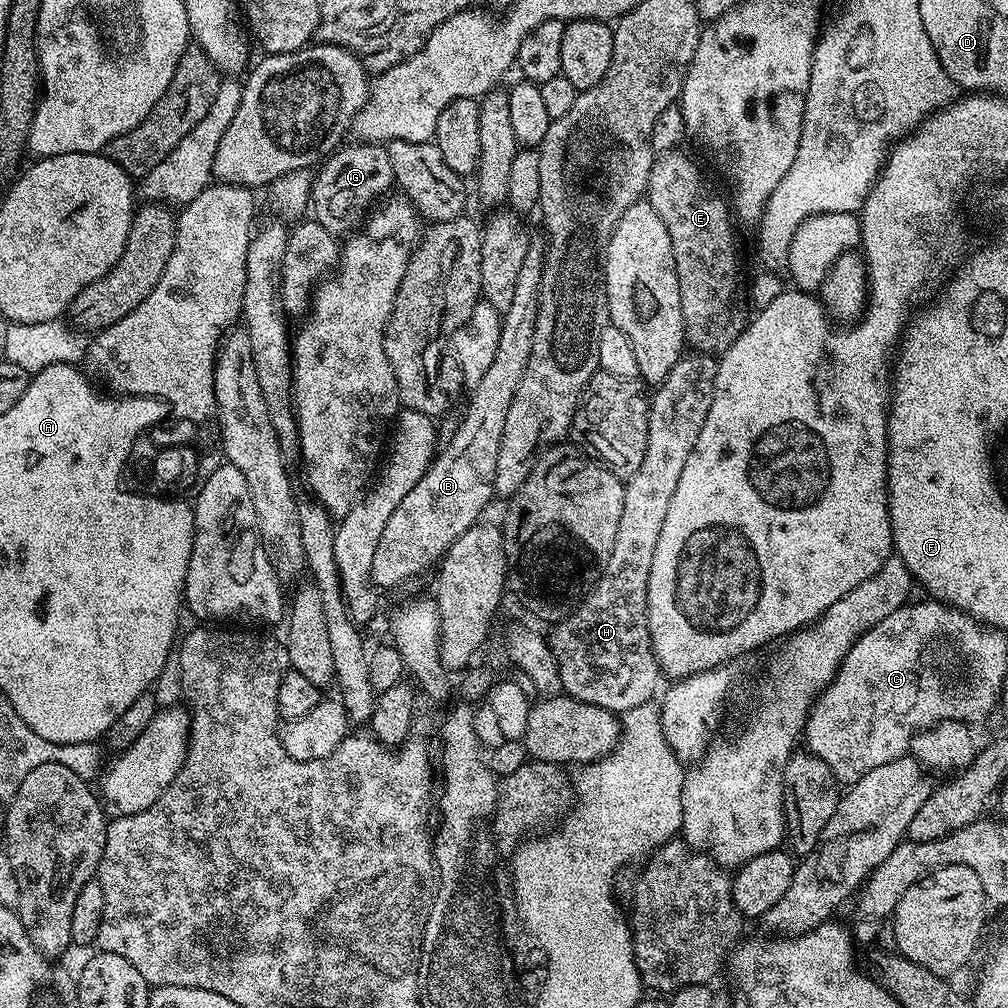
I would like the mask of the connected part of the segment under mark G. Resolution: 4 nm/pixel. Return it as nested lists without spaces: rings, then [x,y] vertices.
[[[380,142],[355,143],[349,148],[341,147],[327,157],[319,165],[312,182],[311,215],[334,234],[351,233],[365,219],[369,209],[389,191],[387,188],[392,188],[394,184],[390,155],[385,145]]]

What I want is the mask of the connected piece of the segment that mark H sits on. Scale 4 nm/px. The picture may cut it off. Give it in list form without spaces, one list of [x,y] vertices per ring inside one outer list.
[[[695,350],[689,351],[687,354],[680,357],[678,362],[674,362],[674,370],[670,370],[670,374],[666,374],[666,378],[662,381],[661,384],[655,389],[656,393],[651,393],[650,399],[648,401],[648,437],[646,438],[646,458],[642,458],[642,466],[638,466],[638,470],[633,476],[627,477],[625,486],[624,486],[624,501],[622,502],[622,518],[618,521],[618,538],[614,538],[614,550],[610,550],[610,558],[606,562],[606,566],[601,570],[600,576],[596,580],[596,585],[588,591],[587,596],[572,609],[572,612],[566,619],[553,623],[551,625],[552,633],[547,633],[546,639],[550,650],[554,654],[554,662],[558,662],[558,674],[562,674],[562,686],[564,687],[564,692],[567,695],[574,697],[576,700],[581,700],[582,702],[590,702],[594,706],[602,706],[603,708],[609,708],[611,712],[617,714],[622,714],[626,710],[630,710],[634,706],[642,706],[643,704],[649,703],[653,699],[652,696],[658,689],[661,687],[660,680],[662,681],[662,673],[660,670],[660,663],[656,661],[656,655],[652,649],[652,643],[650,642],[650,630],[648,629],[648,615],[646,614],[646,586],[650,582],[650,562],[654,562],[654,546],[658,546],[658,534],[662,534],[662,522],[666,522],[666,509],[670,506],[670,498],[674,498],[674,489],[678,487],[678,478],[682,475],[682,466],[686,466],[686,458],[690,458],[690,450],[694,450],[694,442],[698,442],[698,434],[702,434],[702,426],[706,422],[706,414],[710,410],[710,402],[714,398],[714,378],[716,377],[716,366],[718,360],[715,355],[709,354],[707,352],[697,352]]]

